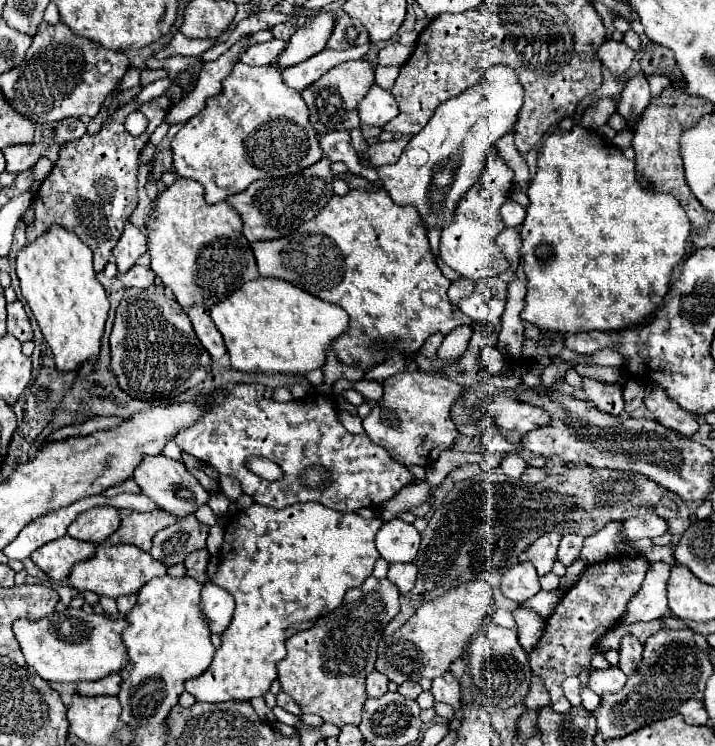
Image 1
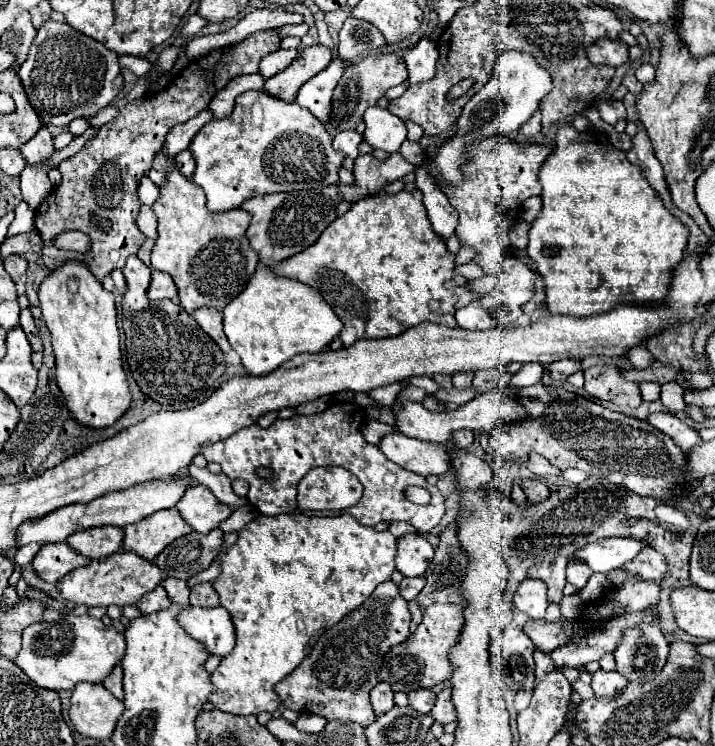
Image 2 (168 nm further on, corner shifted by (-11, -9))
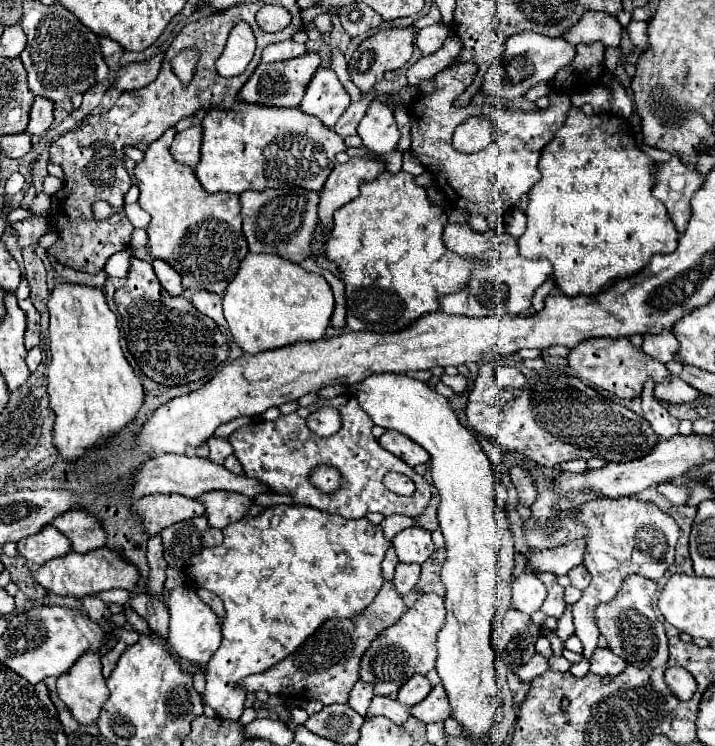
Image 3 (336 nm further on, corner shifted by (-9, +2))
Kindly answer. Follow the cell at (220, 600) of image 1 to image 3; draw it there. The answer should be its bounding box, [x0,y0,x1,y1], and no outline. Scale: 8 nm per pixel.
[166,586,222,666]

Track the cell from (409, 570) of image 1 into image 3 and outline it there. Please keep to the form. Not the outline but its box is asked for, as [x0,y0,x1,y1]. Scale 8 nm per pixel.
[394,562,420,596]

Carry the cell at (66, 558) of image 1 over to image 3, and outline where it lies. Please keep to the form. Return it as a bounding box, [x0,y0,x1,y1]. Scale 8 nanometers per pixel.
[16,524,72,566]

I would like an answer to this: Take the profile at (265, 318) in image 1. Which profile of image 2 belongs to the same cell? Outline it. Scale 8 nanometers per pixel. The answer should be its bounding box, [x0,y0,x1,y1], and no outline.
[224,265,344,377]

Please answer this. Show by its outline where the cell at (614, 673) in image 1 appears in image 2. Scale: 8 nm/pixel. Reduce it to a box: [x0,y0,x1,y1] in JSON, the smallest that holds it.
[590,671,628,697]

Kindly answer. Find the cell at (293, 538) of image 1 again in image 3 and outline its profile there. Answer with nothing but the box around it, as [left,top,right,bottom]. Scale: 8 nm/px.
[184,506,390,720]

